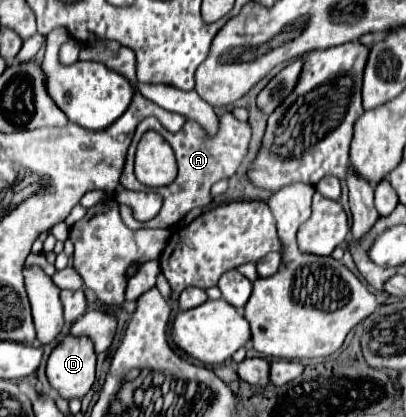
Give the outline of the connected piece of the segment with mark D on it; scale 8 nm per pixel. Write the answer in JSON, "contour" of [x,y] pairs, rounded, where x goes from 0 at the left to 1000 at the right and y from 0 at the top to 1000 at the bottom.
{"contour":[[[158,808],[113,866],[113,904],[158,957],[202,957],[232,923],[236,847],[222,813]]]}

